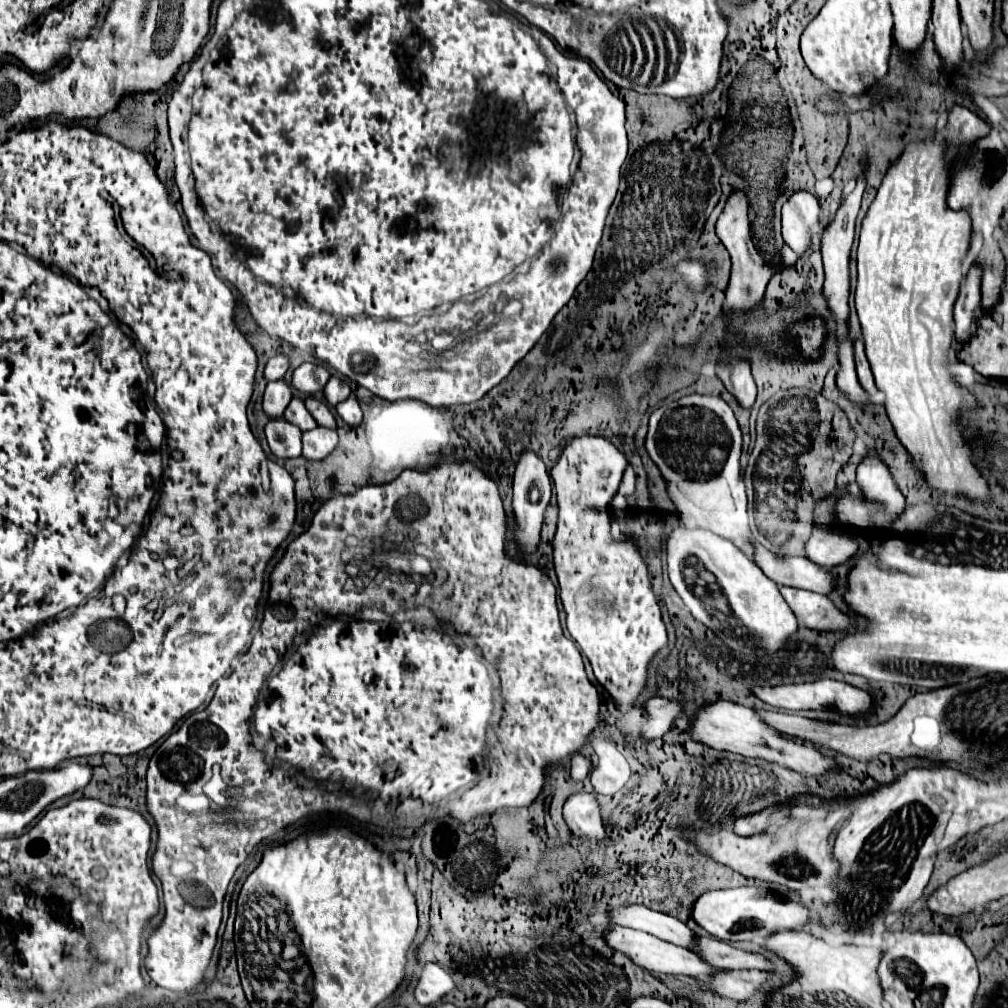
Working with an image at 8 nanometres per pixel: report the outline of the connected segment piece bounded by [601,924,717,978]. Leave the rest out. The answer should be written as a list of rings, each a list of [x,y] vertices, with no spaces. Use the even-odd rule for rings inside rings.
[[[609,924],[603,934],[601,934],[603,942],[625,954],[633,964],[641,966],[641,968],[647,968],[651,972],[659,972],[659,974],[683,974],[683,976],[703,976],[703,972],[717,972],[715,968],[711,968],[709,964],[701,962],[691,950],[687,948],[681,948],[677,944],[671,944],[671,942],[665,942],[665,940],[659,940],[647,932],[641,932],[641,930],[633,930],[633,928],[625,928],[625,926],[617,926],[617,924]]]

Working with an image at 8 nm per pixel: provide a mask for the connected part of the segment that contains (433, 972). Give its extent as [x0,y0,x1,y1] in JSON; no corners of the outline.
[413,964,455,1006]

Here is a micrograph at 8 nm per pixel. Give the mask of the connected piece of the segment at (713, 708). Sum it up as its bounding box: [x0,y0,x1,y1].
[689,698,837,776]

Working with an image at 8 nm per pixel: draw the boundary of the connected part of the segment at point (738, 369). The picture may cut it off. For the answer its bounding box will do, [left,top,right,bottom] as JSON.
[715,360,757,410]

